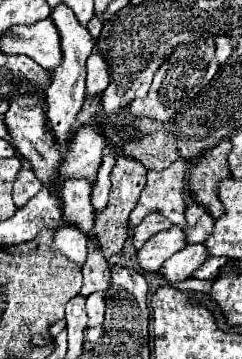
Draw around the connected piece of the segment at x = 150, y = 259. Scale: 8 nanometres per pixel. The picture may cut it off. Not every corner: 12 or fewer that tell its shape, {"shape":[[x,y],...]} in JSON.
{"shape":[[174,225],[156,233],[138,251],[144,271],[186,247],[186,233]]}

